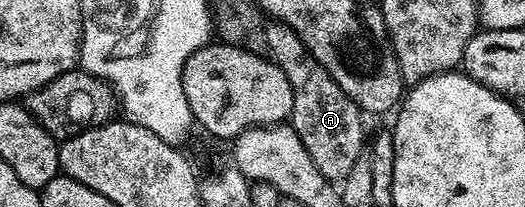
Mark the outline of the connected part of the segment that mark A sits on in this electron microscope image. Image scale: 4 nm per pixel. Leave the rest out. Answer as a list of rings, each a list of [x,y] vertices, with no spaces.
[[[271,21],[267,25],[266,35],[269,57],[284,72],[284,76],[288,76],[288,84],[292,84],[289,125],[293,126],[296,136],[300,136],[308,156],[312,158],[312,164],[316,164],[316,168],[330,182],[341,183],[348,172],[352,172],[352,164],[359,162],[364,154],[367,138],[366,126],[362,123],[363,111],[348,97],[344,88],[332,80],[324,64],[320,64],[320,60],[308,52],[304,40],[300,40],[292,28],[288,28],[285,23]]]

